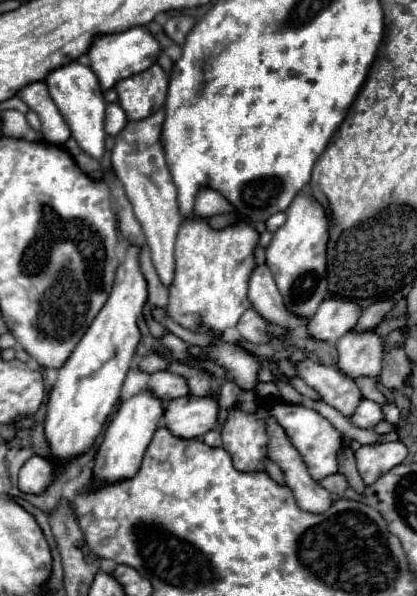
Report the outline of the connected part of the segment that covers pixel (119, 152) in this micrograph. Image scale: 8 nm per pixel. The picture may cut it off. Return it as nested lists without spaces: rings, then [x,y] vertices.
[[[164,109],[146,117],[144,121],[130,121],[120,135],[116,135],[116,145],[112,149],[112,169],[122,181],[128,199],[134,205],[134,215],[142,225],[146,243],[152,251],[152,263],[166,287],[172,283],[174,273],[174,243],[178,229],[182,225],[182,215],[178,211],[176,187],[172,183],[164,149],[160,143],[160,129],[164,123]]]

